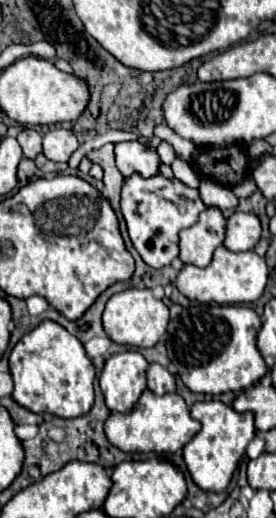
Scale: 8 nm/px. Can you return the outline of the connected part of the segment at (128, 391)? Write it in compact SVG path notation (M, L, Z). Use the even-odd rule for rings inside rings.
M127 350L113 354L101 372L99 386L105 396L105 404L111 412L129 412L147 388L145 370L149 362L141 352Z

